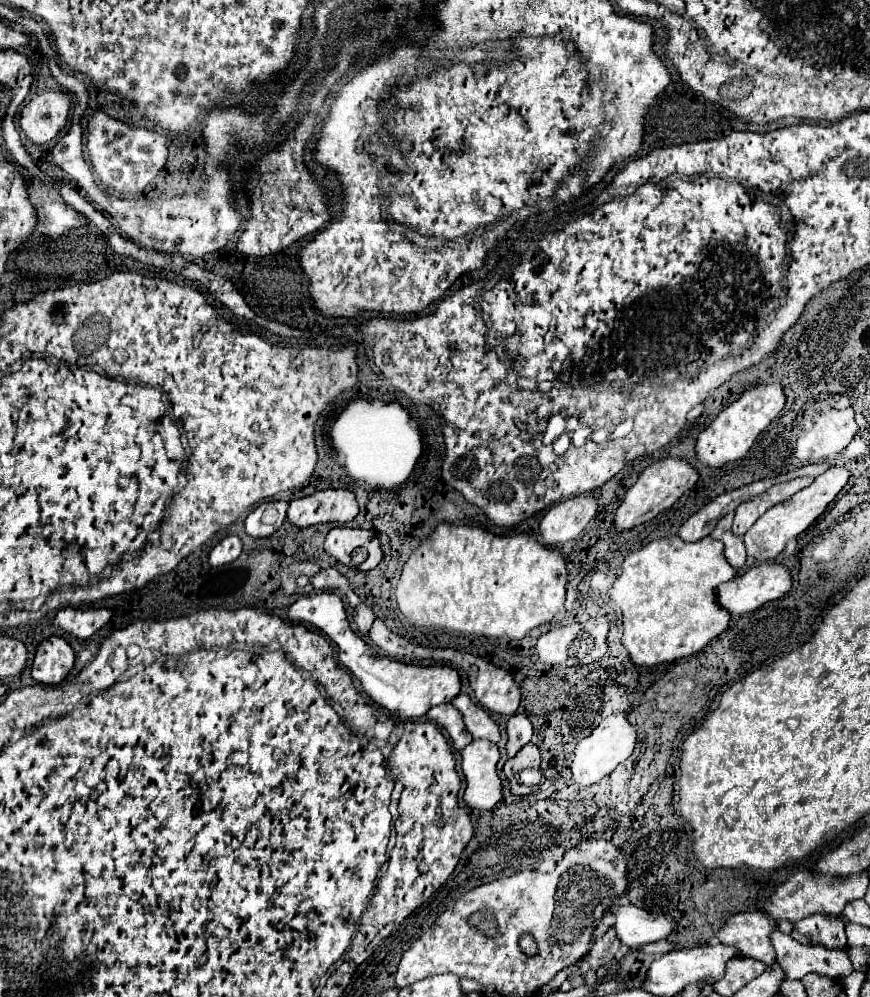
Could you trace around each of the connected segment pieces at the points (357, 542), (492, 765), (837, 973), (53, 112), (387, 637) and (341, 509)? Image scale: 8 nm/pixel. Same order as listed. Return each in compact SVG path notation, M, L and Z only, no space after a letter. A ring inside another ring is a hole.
M335 527L329 531L325 539L325 551L341 561L343 565L349 565L351 551L357 547L365 547L369 551L367 563L363 563L363 571L373 569L381 559L383 553L379 549L379 541L373 531L367 529L351 529L351 527Z
M475 739L461 751L461 757L467 779L463 801L475 809L495 807L501 799L501 781L497 777L497 745L485 739Z
M775 931L771 941L777 951L777 961L787 973L787 979L801 979L807 973L819 973L841 981L853 973L853 965L843 951L801 945L791 935L781 931Z
M57 91L35 95L21 111L19 125L27 139L35 145L51 141L69 117L69 97Z
M375 619L373 627L369 631L369 637L379 649L383 649L393 659L409 659L411 657L411 643L407 639L399 637L397 633L389 631L381 619Z
M349 489L317 491L303 499L289 503L287 519L297 527L311 527L319 523L349 523L359 513L355 495Z

